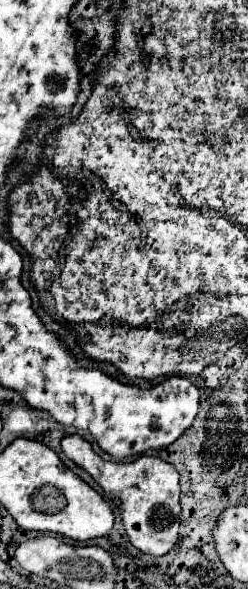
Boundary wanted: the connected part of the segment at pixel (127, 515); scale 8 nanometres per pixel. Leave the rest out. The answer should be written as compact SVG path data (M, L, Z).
M80 435L64 437L62 451L78 467L90 473L104 493L116 501L126 535L138 551L146 555L164 555L174 547L180 527L180 475L170 463L146 455L134 461L106 461L94 453L92 445Z

